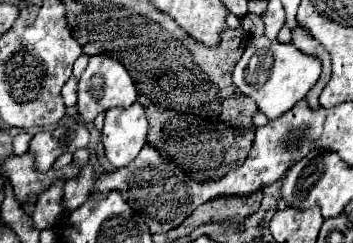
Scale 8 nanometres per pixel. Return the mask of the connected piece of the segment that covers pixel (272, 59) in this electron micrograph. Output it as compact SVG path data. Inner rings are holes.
M254 38L250 46L244 50L242 58L238 60L232 80L238 86L238 90L246 96L250 96L260 112L264 112L270 120L280 118L296 102L300 102L308 90L318 82L322 72L322 64L316 56L308 56L300 52L294 44L282 44L278 40L268 40L268 38Z

